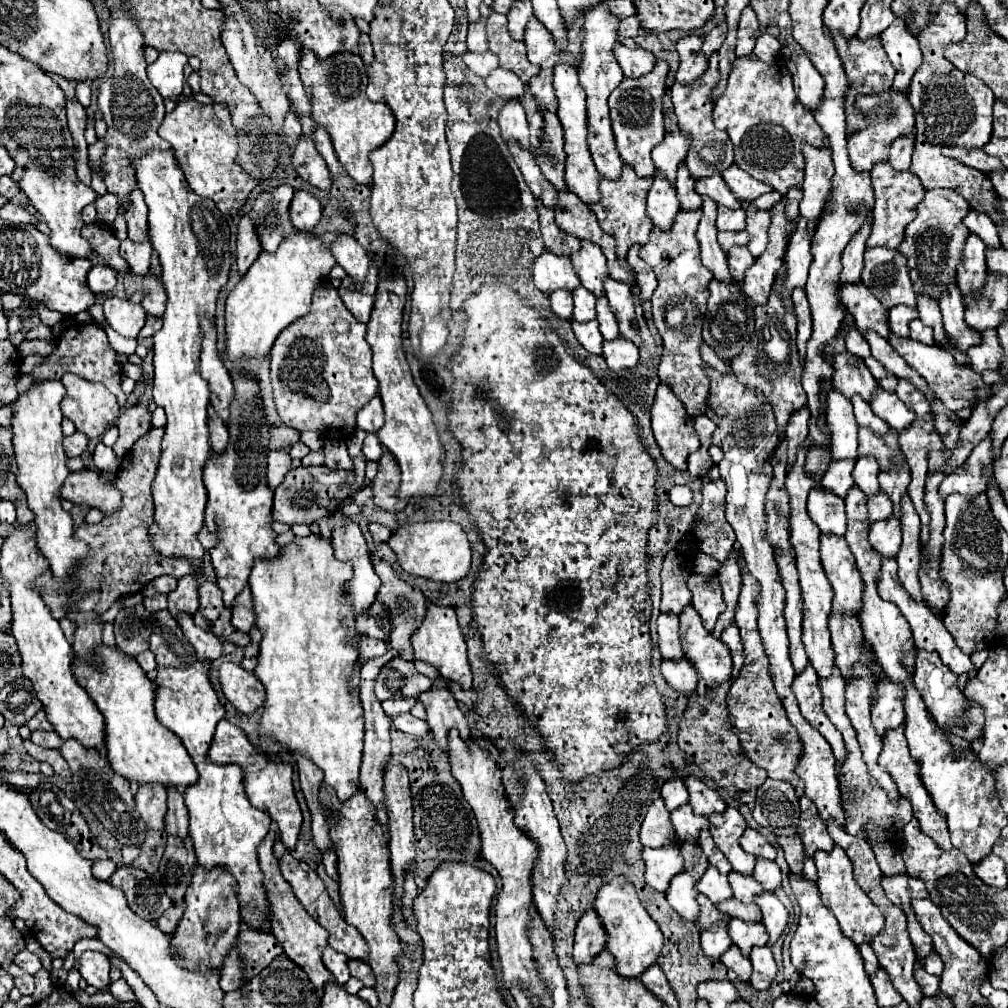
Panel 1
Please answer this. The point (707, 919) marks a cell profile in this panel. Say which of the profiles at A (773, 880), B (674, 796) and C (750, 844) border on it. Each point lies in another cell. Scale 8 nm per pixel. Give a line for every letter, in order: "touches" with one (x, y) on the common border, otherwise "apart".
A: apart
B: apart
C: apart

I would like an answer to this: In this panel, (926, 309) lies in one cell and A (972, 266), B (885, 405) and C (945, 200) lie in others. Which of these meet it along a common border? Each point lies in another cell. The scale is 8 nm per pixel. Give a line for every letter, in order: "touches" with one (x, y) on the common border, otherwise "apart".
A: apart
B: apart
C: touches (928, 296)

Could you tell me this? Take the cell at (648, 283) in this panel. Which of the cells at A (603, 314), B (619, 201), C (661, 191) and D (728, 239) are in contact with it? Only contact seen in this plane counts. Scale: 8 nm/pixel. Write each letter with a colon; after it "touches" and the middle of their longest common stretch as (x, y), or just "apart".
A: apart
B: touches (628, 250)
C: apart
D: apart

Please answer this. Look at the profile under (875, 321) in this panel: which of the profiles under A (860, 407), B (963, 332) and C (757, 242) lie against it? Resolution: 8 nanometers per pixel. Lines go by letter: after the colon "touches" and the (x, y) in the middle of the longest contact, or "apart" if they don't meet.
A: apart
B: apart
C: apart

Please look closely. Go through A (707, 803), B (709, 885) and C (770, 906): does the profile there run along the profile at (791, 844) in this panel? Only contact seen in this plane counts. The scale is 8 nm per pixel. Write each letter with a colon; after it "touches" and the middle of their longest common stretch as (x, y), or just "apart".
A: apart
B: apart
C: apart

